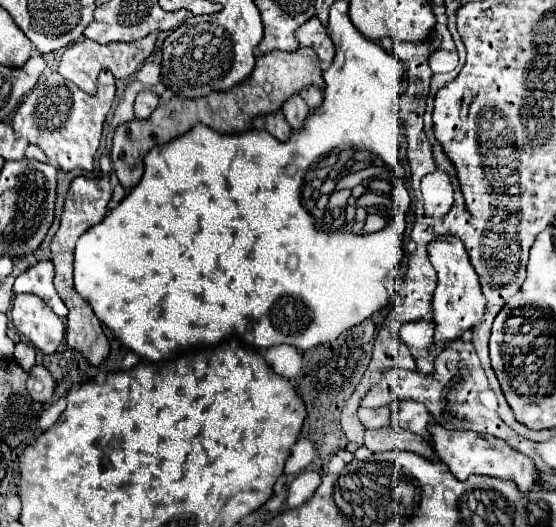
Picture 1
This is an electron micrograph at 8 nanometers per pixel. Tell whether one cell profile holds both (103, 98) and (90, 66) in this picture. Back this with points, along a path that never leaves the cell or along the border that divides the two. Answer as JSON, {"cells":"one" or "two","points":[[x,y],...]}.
{"cells":"two","points":[[58,71],[61,76],[74,82],[83,92],[92,95],[96,92],[98,75],[101,73],[101,70],[110,70],[118,81]]}

